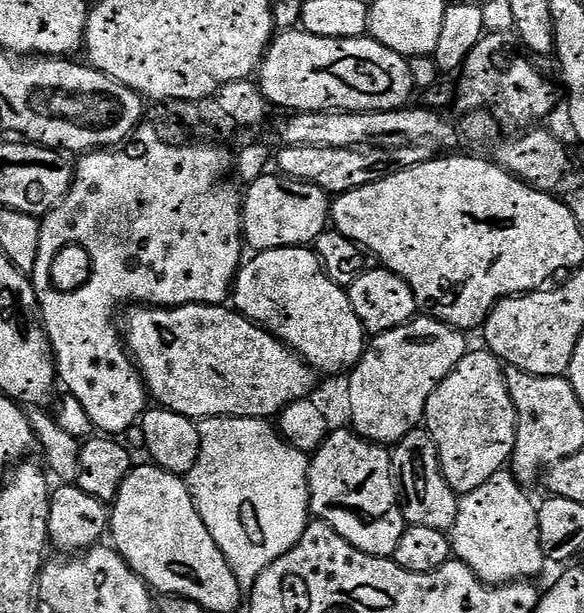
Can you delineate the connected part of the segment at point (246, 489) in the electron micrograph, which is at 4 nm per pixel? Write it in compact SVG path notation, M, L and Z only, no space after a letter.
M204 418L199 422L201 456L186 475L197 512L209 528L209 536L217 540L217 548L229 560L233 576L244 588L254 586L257 576L301 540L307 523L312 517L309 496L309 468L311 458L293 448L266 418Z

